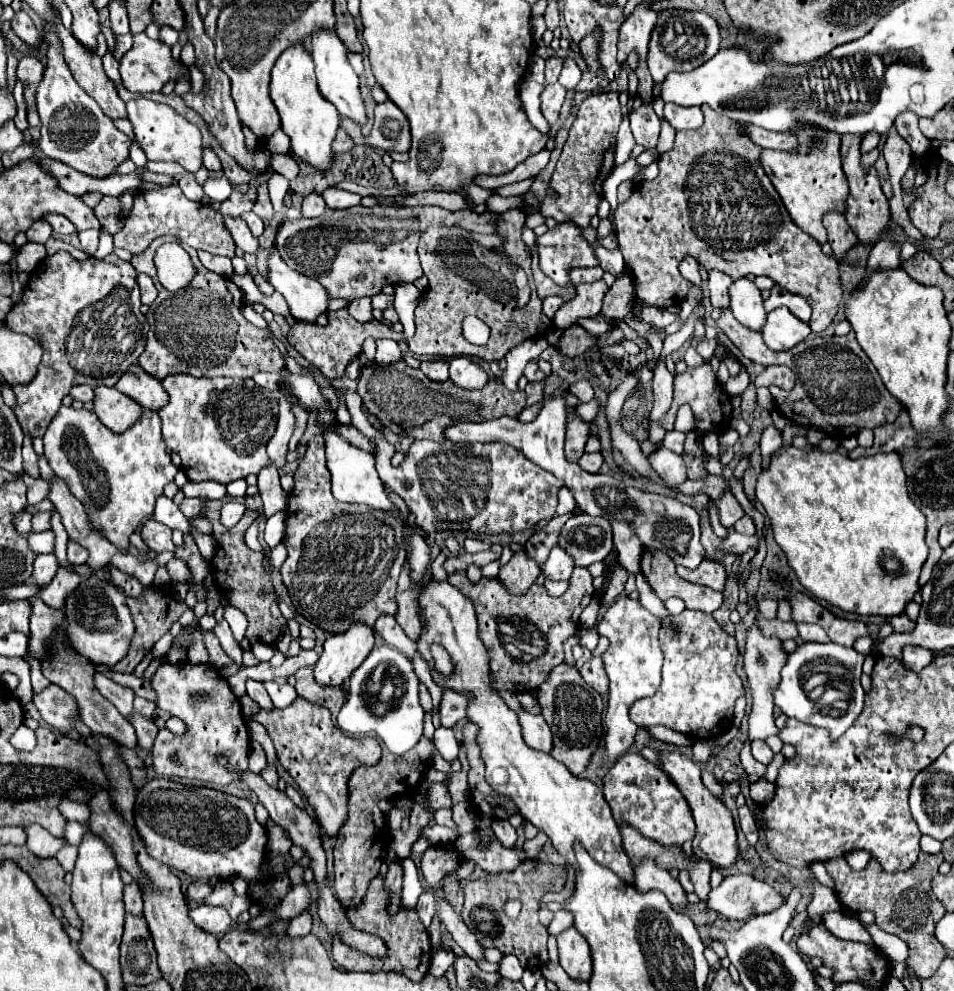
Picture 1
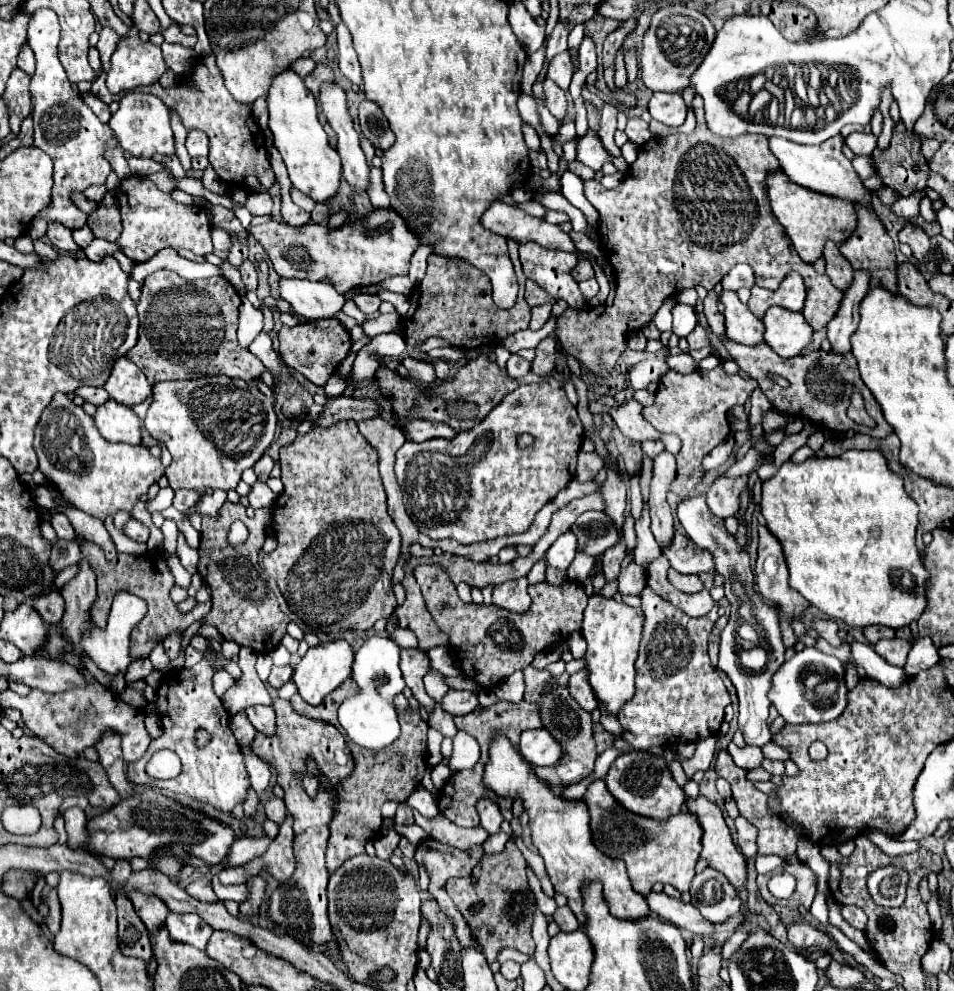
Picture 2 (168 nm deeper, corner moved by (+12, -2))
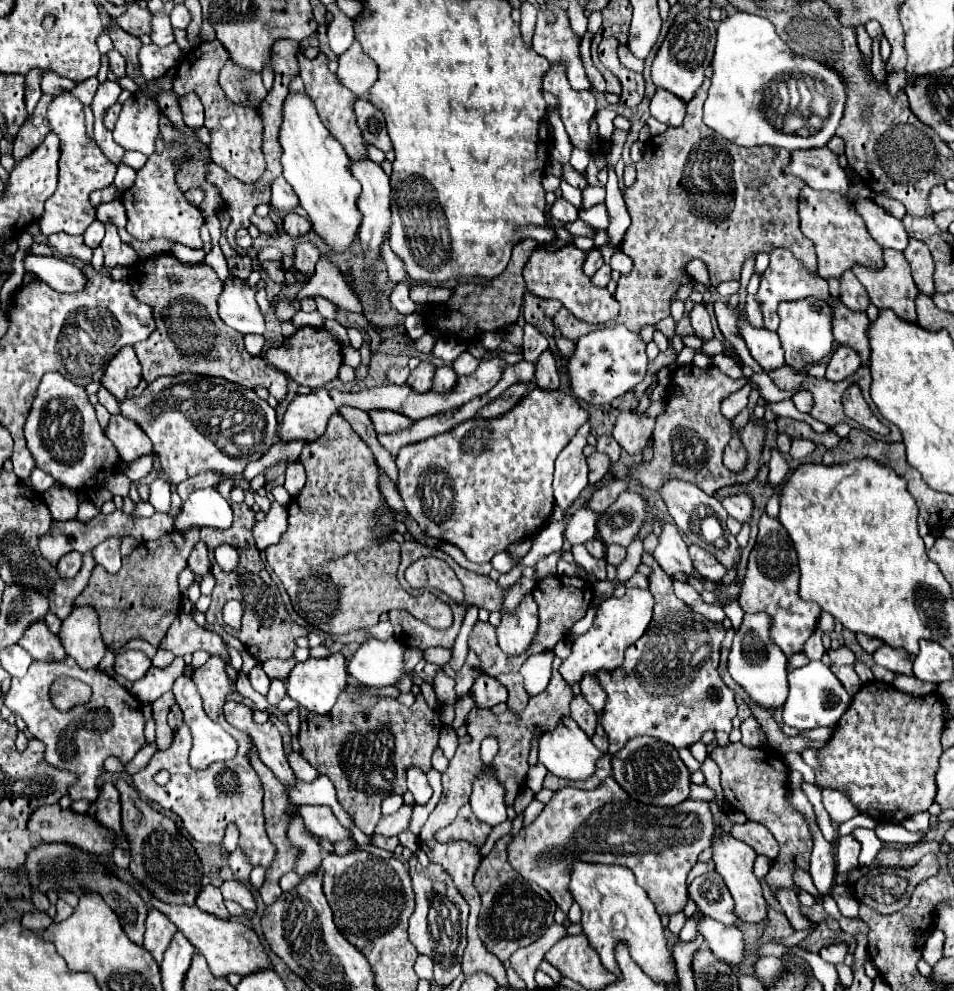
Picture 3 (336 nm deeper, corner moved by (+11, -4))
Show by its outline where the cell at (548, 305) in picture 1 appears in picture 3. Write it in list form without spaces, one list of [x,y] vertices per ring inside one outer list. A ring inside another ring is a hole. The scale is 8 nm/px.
[[[525,324],[523,330],[525,330],[525,338],[523,338],[523,358],[525,360],[531,360],[531,362],[537,362],[539,354],[545,352],[547,346],[549,346],[547,344],[547,338],[539,330],[535,330],[531,324]]]

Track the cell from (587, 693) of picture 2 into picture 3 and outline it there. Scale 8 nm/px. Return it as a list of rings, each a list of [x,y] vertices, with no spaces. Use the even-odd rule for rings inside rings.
[[[581,694],[573,696],[573,700],[571,700],[571,718],[585,730],[585,734],[589,738],[595,734],[597,714],[595,714],[595,710],[589,706],[589,702]]]

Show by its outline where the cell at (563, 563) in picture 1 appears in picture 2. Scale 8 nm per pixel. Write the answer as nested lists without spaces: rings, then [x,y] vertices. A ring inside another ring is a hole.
[[[572,530],[560,534],[558,540],[546,552],[546,564],[554,566],[558,570],[566,570],[576,556],[576,548],[578,548],[578,542],[576,542],[576,534]]]

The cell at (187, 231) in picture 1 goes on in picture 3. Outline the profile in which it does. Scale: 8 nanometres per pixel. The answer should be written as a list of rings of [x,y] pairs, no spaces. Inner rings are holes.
[[[177,142],[173,148],[163,150],[161,154],[149,156],[147,164],[137,170],[137,178],[129,190],[123,192],[121,202],[127,212],[127,232],[137,238],[137,240],[151,240],[151,238],[173,238],[175,242],[183,244],[190,248],[201,249],[203,240],[201,240],[201,226],[205,224],[199,208],[189,204],[185,196],[179,192],[175,184],[175,160],[181,160],[185,154],[187,146]]]

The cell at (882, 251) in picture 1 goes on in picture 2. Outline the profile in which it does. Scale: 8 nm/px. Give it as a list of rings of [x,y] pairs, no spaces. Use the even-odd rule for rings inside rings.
[[[860,270],[854,272],[854,282],[844,292],[842,306],[840,306],[836,318],[828,324],[828,340],[832,344],[834,354],[850,352],[850,336],[858,328],[858,320],[860,320],[858,306],[868,292],[868,284],[870,284],[870,274],[860,272]]]

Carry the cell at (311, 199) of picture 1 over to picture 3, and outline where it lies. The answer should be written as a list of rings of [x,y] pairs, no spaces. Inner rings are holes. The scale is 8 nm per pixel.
[[[287,214],[283,218],[283,228],[289,232],[293,238],[301,238],[311,230],[311,222],[299,214]]]

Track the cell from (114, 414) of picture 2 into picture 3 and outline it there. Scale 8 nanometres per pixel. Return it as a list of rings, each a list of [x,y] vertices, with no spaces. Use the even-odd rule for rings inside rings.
[[[123,414],[111,416],[105,434],[117,448],[123,462],[133,462],[139,456],[151,452],[151,440],[147,438],[147,434],[139,428],[139,424],[127,420]]]

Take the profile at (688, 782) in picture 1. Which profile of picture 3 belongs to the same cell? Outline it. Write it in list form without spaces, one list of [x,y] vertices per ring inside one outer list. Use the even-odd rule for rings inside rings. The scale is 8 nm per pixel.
[[[721,832],[721,834],[715,834],[713,836],[713,862],[715,862],[715,870],[723,876],[733,900],[735,900],[735,914],[741,918],[741,920],[747,920],[747,922],[759,922],[759,920],[765,920],[765,912],[767,912],[767,902],[763,898],[763,892],[761,892],[761,884],[759,880],[755,878],[753,874],[753,862],[757,858],[755,850],[739,840],[735,840],[733,836],[729,836],[727,832]]]

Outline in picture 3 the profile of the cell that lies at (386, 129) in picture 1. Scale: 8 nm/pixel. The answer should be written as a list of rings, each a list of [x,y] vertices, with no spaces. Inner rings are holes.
[[[365,98],[357,100],[355,114],[357,114],[357,124],[359,124],[361,132],[363,132],[363,138],[369,144],[377,146],[379,150],[389,152],[391,150],[391,138],[387,134],[383,114],[377,108],[373,108]]]

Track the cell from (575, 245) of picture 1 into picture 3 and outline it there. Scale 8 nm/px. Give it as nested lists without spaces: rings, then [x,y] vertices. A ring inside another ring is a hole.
[[[563,246],[557,250],[535,248],[523,266],[523,278],[527,284],[527,292],[539,298],[555,298],[563,302],[563,306],[571,310],[579,320],[595,322],[595,324],[611,322],[619,312],[619,304],[607,292],[607,288],[599,290],[591,284],[591,280],[581,270],[583,260],[585,260],[585,252],[579,250],[577,246]]]

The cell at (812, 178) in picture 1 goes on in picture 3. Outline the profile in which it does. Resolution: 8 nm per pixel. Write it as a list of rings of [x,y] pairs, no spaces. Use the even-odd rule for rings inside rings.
[[[803,188],[797,210],[799,210],[799,226],[803,236],[807,236],[815,246],[819,276],[841,278],[841,274],[849,270],[853,264],[863,264],[869,268],[879,268],[883,264],[881,246],[875,244],[861,216],[839,194],[815,192],[811,188]]]

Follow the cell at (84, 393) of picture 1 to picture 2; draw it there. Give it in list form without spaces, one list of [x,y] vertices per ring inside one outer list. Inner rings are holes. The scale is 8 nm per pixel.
[[[92,386],[78,388],[78,390],[76,390],[76,394],[80,394],[84,400],[88,400],[88,402],[92,402],[92,404],[96,404],[96,406],[104,404],[104,402],[110,398],[110,396],[108,396],[108,392],[106,392],[104,388],[92,388]]]

